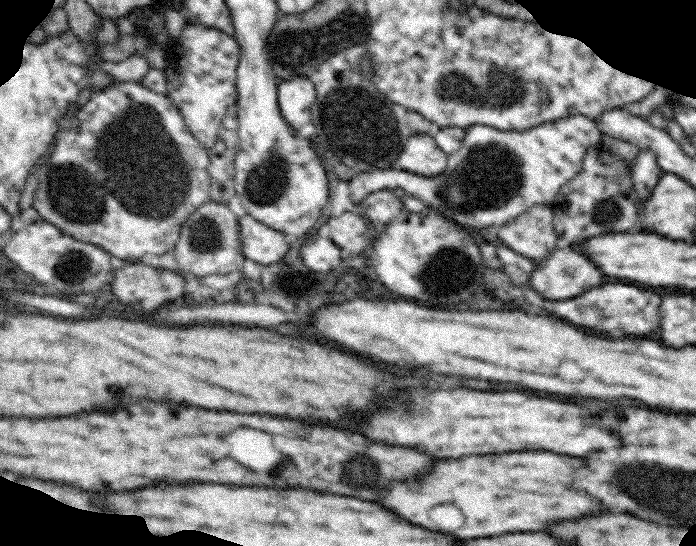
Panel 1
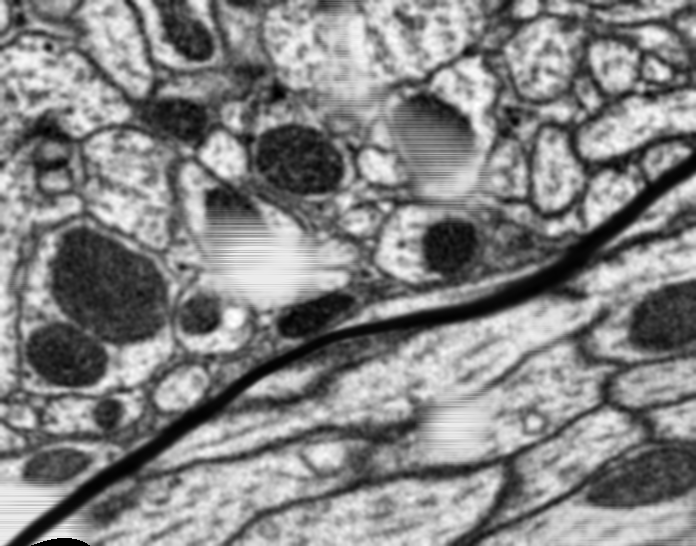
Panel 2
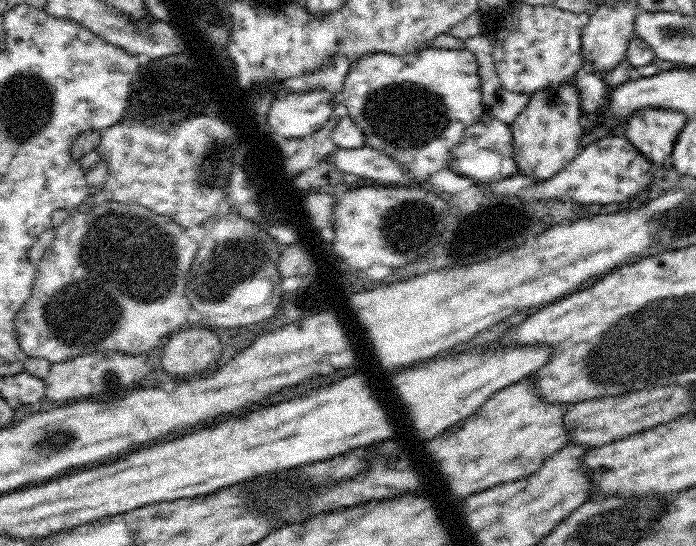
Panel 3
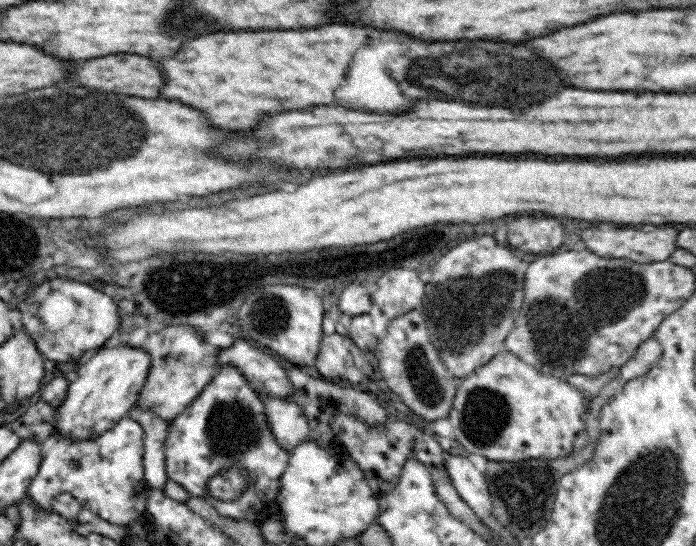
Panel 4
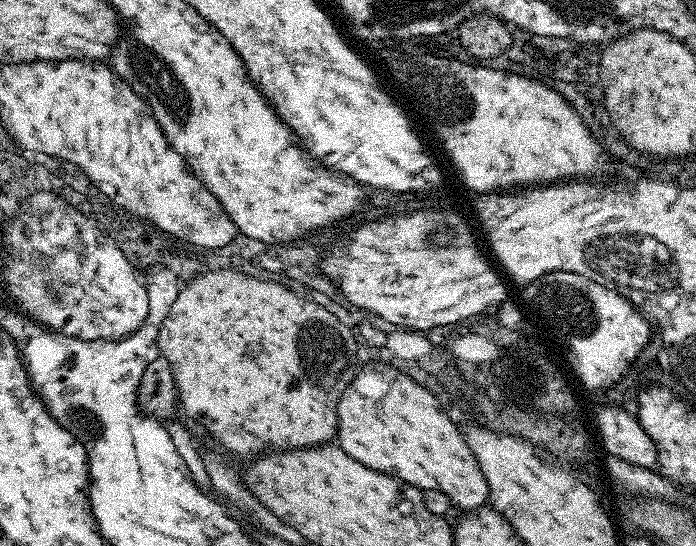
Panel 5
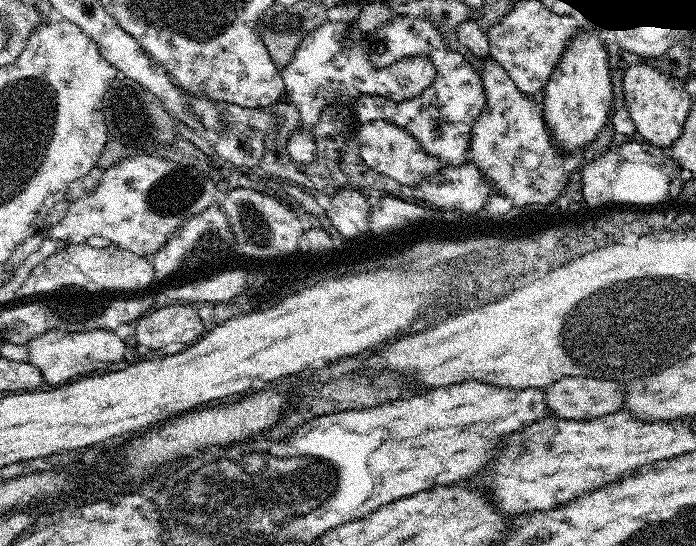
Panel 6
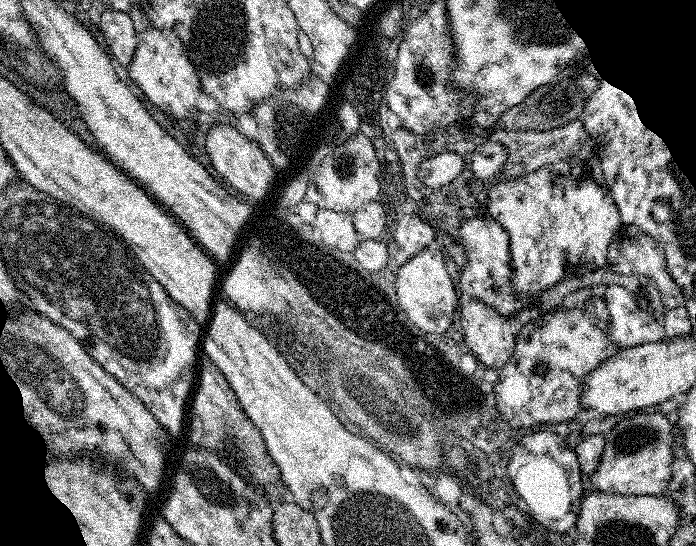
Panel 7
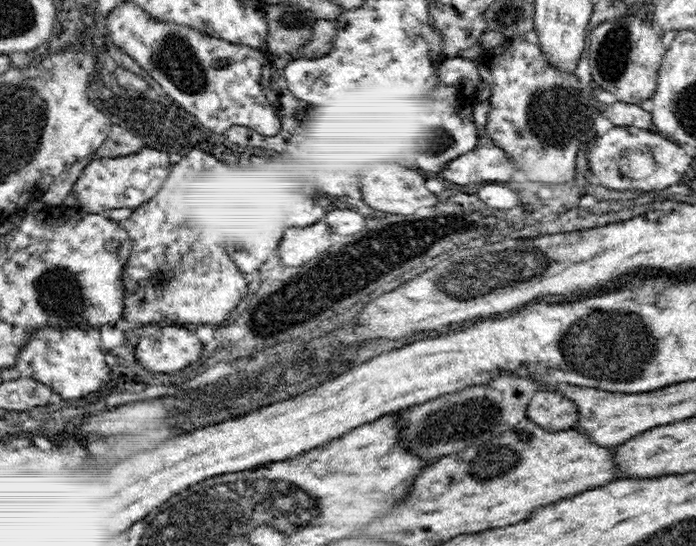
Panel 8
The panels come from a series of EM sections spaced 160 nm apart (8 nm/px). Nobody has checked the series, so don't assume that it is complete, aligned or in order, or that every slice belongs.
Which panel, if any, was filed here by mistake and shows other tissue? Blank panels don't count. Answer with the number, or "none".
5

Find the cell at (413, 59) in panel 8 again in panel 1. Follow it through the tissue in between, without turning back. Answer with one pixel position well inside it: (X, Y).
(495, 177)

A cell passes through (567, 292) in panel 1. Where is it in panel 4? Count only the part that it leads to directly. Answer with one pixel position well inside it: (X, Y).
(104, 390)

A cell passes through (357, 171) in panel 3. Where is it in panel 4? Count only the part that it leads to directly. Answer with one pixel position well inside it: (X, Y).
(265, 374)

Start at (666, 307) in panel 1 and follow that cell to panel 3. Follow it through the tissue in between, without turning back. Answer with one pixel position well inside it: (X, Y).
(654, 131)

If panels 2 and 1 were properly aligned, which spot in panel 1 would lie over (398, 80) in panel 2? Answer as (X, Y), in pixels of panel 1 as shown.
(493, 106)

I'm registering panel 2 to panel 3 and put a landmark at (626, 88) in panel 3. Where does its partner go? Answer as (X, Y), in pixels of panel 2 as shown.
(639, 100)

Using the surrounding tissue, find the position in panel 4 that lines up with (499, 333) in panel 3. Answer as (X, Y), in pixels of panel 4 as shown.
(196, 191)

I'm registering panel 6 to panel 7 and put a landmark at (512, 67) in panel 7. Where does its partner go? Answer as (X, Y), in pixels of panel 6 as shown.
(240, 37)

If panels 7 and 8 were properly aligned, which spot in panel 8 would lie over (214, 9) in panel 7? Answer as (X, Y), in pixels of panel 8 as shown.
(43, 291)

